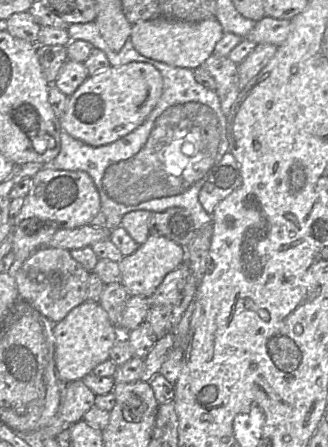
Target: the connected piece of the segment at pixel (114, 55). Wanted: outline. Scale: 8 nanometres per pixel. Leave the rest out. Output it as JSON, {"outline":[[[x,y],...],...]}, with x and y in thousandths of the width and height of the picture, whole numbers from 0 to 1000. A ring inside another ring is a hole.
{"outline":[[[290,47],[213,54],[201,67],[216,89],[265,92],[314,114],[338,148],[396,139],[466,145],[494,168],[497,208],[436,277],[335,322],[274,327],[189,291],[183,338],[146,371],[268,387],[302,430],[308,461],[348,468],[369,483],[427,468],[497,474],[549,463],[582,479],[598,515],[643,503],[646,483],[613,459],[607,427],[646,374],[698,340],[689,255],[659,206],[610,190],[582,154],[521,148],[430,123],[396,85],[363,116],[341,114]]]}

